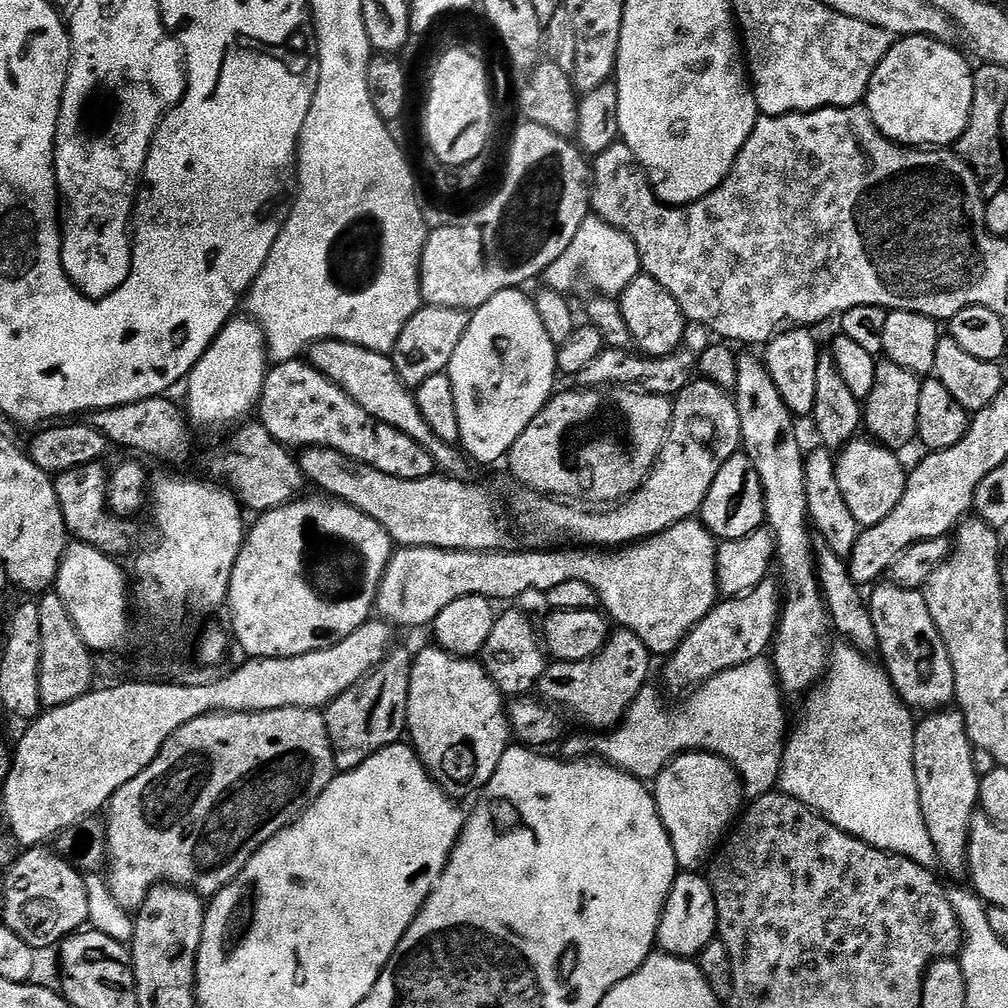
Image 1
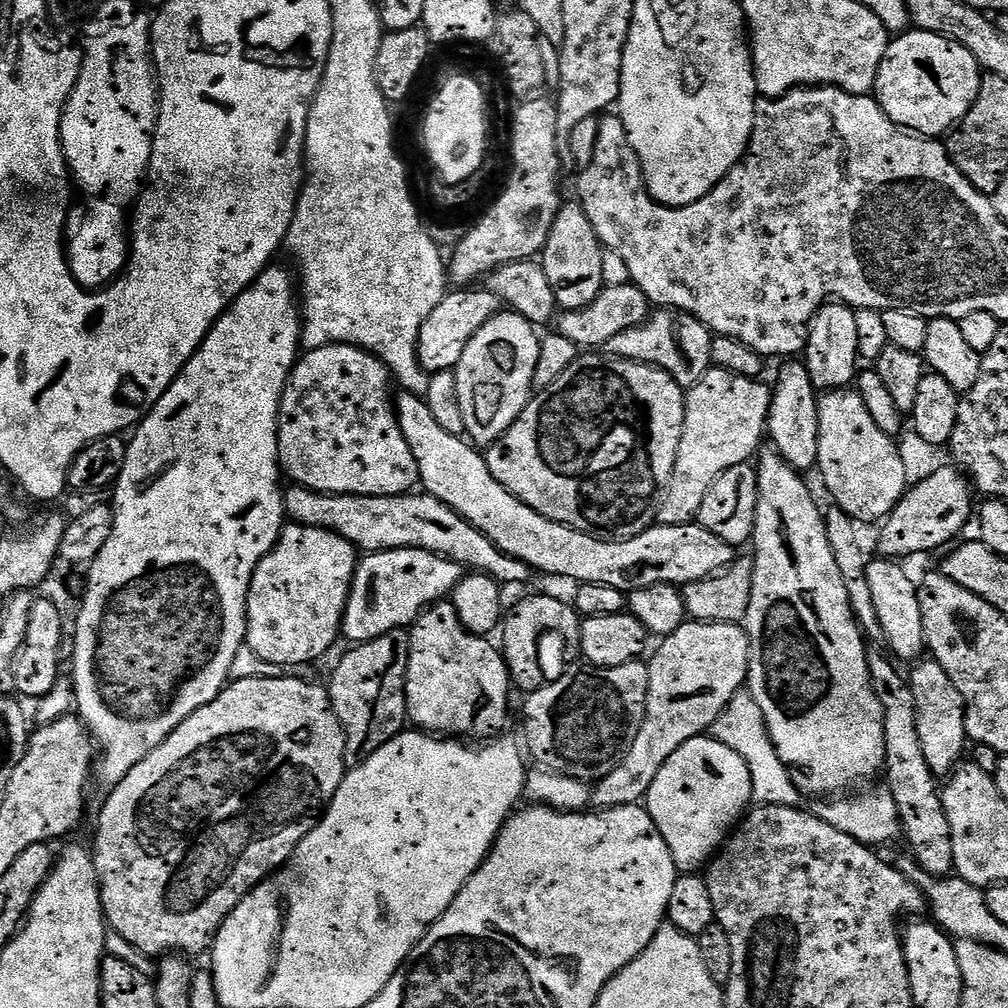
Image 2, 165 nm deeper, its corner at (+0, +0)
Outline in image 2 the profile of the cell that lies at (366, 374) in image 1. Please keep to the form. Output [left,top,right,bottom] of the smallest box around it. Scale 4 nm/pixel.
[394,391,734,594]

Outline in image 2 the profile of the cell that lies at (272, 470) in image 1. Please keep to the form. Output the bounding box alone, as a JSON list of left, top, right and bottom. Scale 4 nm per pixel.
[284,486,530,585]

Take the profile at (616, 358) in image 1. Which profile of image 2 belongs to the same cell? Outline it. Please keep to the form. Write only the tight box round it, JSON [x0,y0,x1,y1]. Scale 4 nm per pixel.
[606,310,713,388]

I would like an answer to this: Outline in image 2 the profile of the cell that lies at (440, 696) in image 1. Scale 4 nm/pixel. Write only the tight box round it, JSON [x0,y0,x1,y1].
[404,602,510,742]

